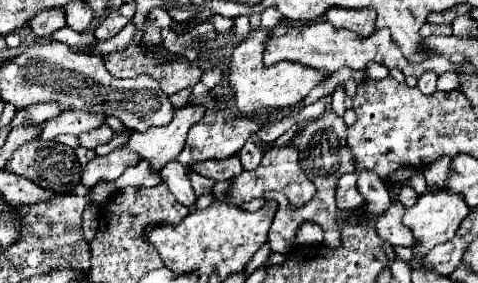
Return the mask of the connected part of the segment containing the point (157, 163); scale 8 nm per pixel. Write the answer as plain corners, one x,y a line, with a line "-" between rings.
186,105
174,111
174,117
164,127
150,127
144,133
132,133
124,147
136,151
152,171
160,171
168,161
176,159
182,151
188,129
204,115
202,105

